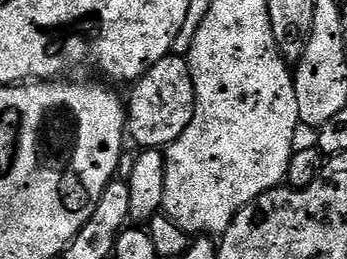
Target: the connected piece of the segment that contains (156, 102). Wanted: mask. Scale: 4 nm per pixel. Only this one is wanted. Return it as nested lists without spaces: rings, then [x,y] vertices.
[[[167,55],[136,80],[131,90],[127,99],[127,133],[140,148],[166,148],[192,123],[196,95],[186,58]]]

